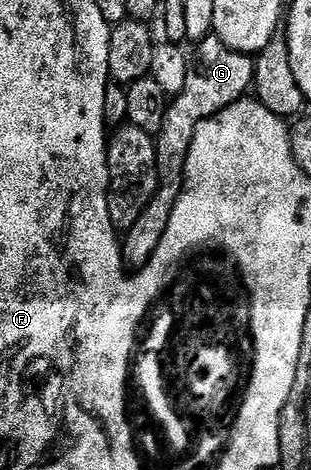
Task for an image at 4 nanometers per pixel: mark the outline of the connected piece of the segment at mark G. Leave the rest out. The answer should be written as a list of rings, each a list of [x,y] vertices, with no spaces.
[[[209,35],[195,46],[196,57],[191,58],[186,75],[186,87],[177,97],[171,98],[168,114],[162,123],[156,143],[156,166],[160,185],[156,188],[156,197],[150,199],[146,211],[138,215],[138,223],[130,227],[122,237],[122,254],[125,266],[140,270],[159,254],[162,235],[170,223],[174,203],[178,203],[184,189],[184,168],[194,139],[194,131],[208,117],[213,117],[234,102],[241,100],[244,93],[253,88],[256,67],[253,58],[223,45],[214,35]]]

